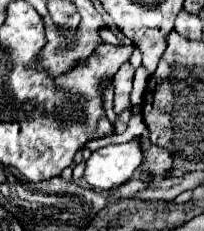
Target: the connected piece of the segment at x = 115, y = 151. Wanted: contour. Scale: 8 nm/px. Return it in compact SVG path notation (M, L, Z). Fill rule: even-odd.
M133 138L127 144L109 144L91 154L85 162L83 178L97 190L109 190L121 186L133 176L133 170L141 164L139 138Z

